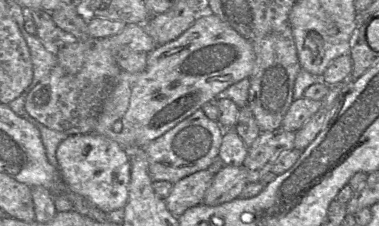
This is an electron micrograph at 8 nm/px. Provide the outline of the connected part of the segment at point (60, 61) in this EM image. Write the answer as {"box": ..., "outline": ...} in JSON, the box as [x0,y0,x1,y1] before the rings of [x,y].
{"box":[26,24,157,136],"outline":[[[127,24],[118,34],[105,38],[91,37],[85,41],[61,44],[55,66],[26,97],[27,113],[42,125],[68,136],[94,133],[103,103],[122,72],[115,59],[120,46],[149,53],[157,44],[146,33],[143,24]]]}

